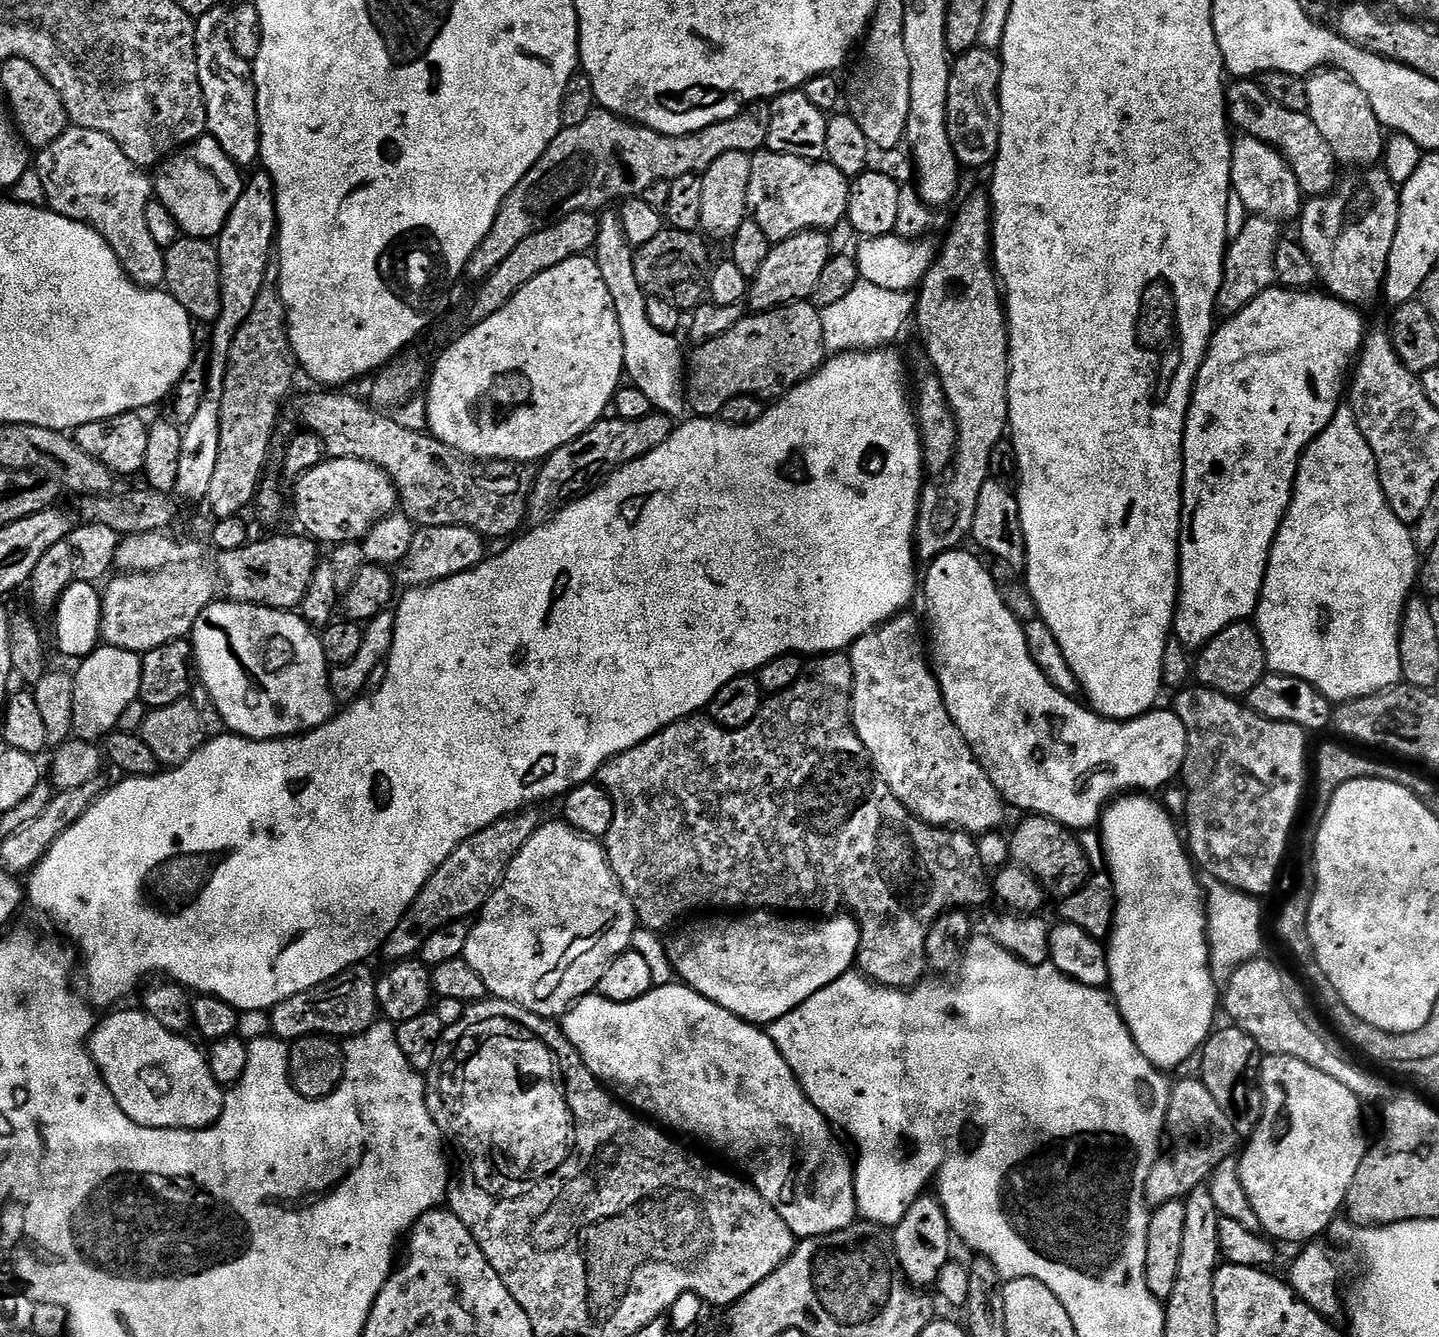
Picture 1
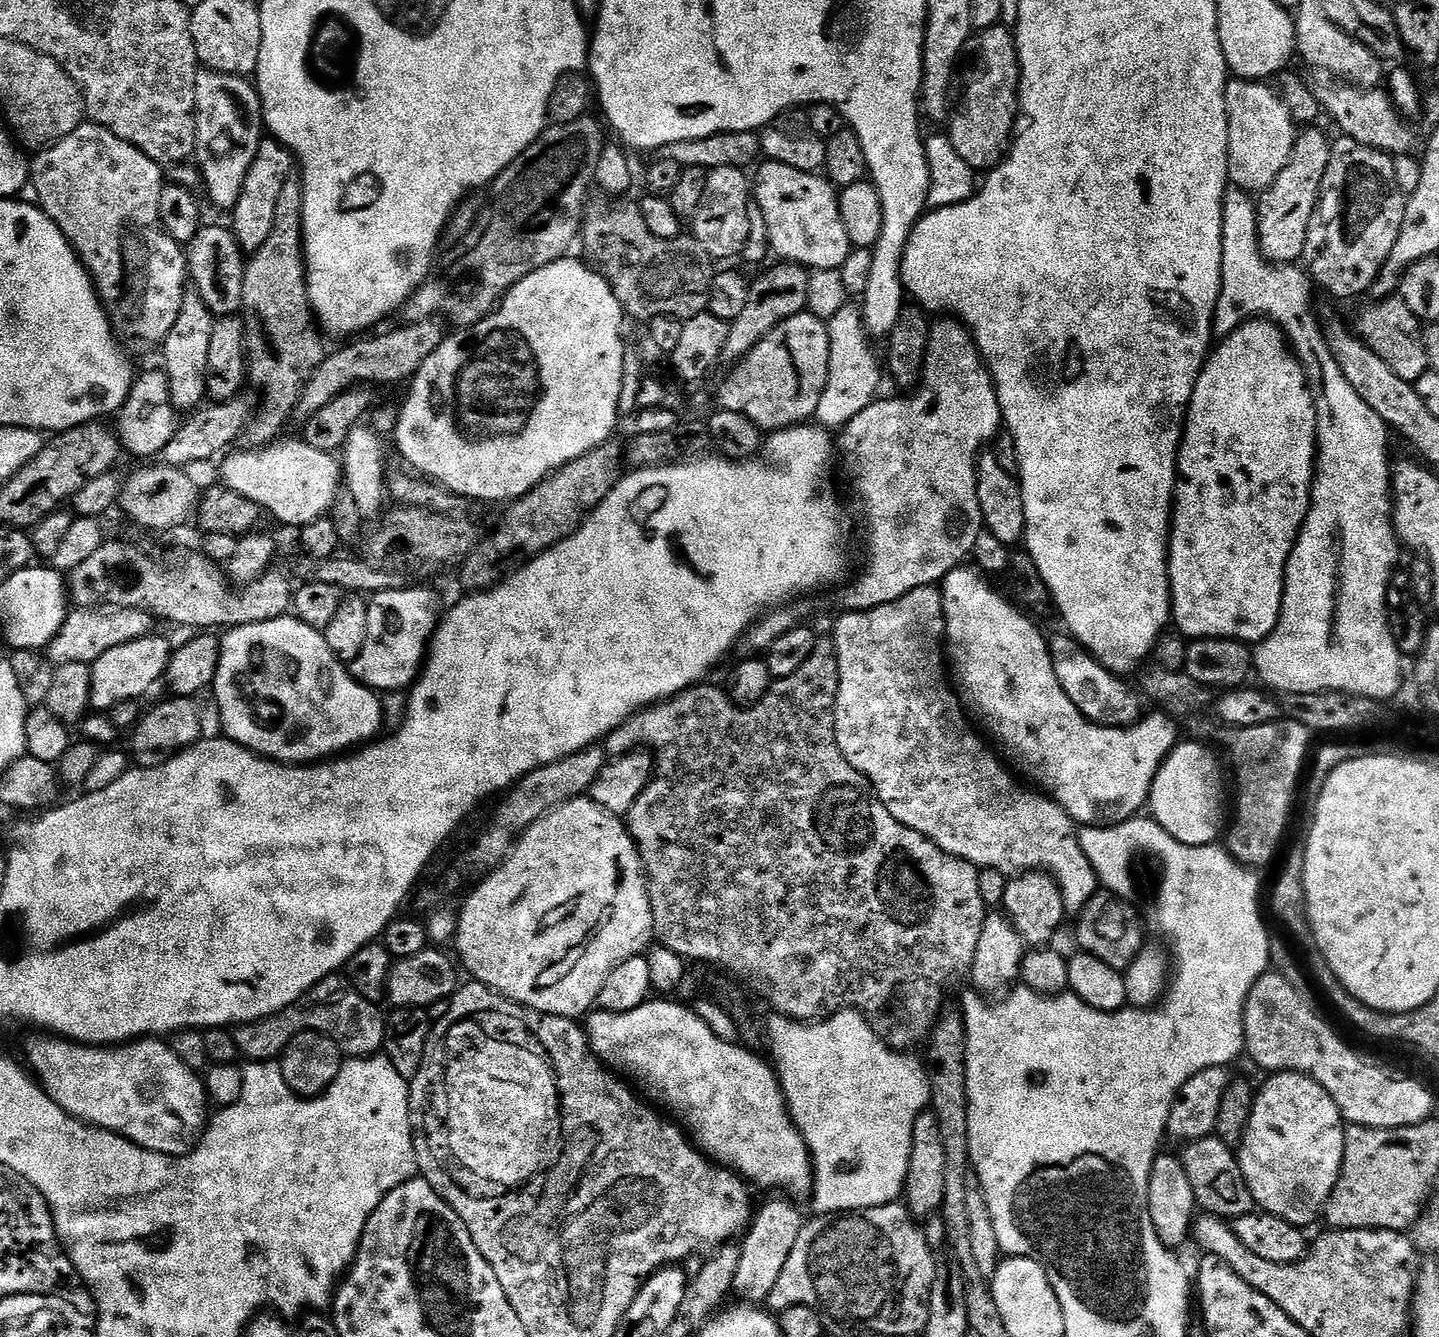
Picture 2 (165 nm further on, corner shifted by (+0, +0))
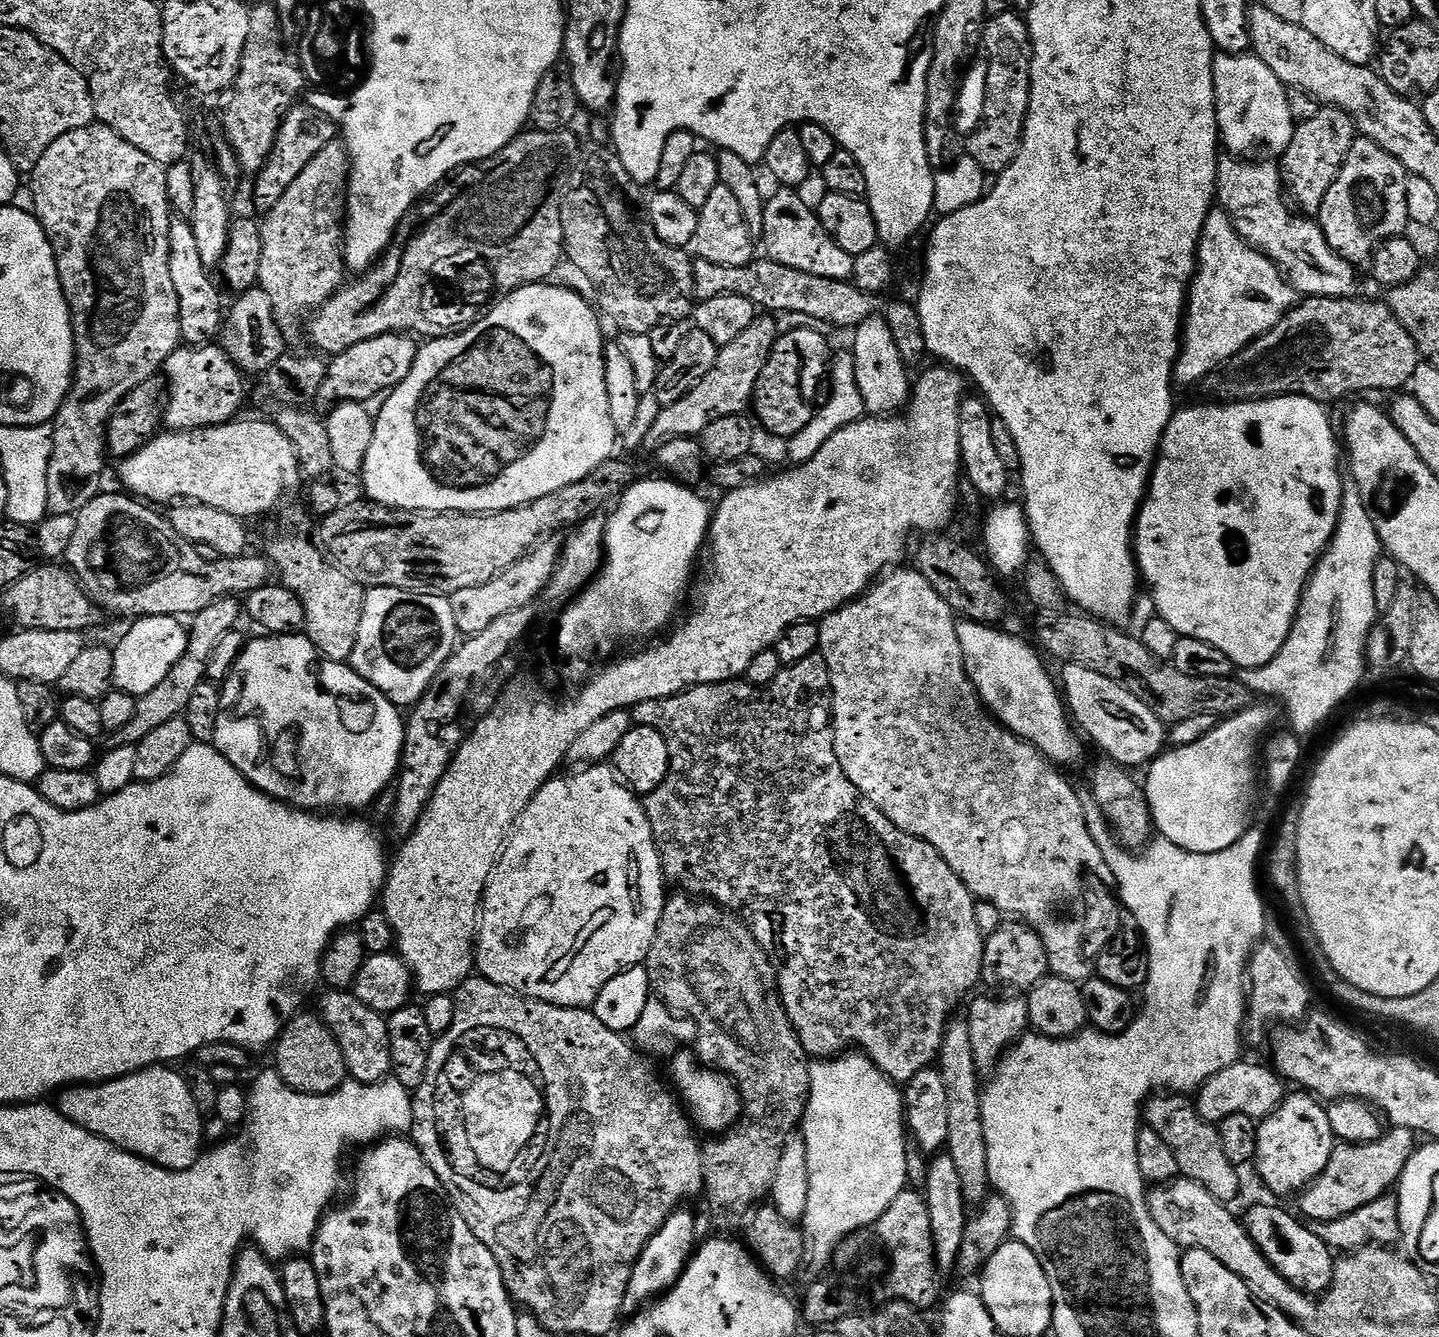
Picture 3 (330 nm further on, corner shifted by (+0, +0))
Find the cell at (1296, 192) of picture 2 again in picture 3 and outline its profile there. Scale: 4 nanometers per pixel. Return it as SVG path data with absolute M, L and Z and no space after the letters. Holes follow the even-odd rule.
M1321 107L1320 112L1314 114L1314 118L1297 123L1294 138L1279 157L1278 163L1287 195L1301 213L1319 213L1326 198L1326 190L1330 190L1334 178L1338 178L1340 167L1346 162L1350 146L1357 136L1352 119L1337 108Z

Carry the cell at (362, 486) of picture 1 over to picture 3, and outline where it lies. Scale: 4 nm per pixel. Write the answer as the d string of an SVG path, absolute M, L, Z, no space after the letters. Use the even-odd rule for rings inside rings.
M244 419L193 432L157 434L145 448L119 461L121 482L133 497L148 502L195 502L241 518L270 511L302 481L298 454L275 422Z

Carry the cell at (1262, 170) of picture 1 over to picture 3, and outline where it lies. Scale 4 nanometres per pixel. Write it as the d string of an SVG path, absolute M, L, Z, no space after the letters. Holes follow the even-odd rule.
M1255 54L1217 55L1214 62L1214 98L1220 138L1223 147L1231 155L1244 158L1249 154L1259 153L1256 152L1259 148L1269 148L1275 154L1283 154L1290 146L1298 122L1290 114L1288 88L1280 81L1278 74L1274 74L1274 70L1270 70L1270 66L1266 66L1266 62L1259 60Z

